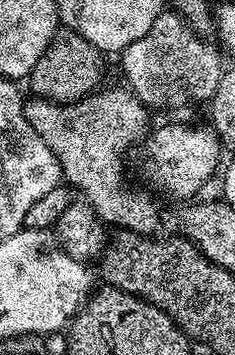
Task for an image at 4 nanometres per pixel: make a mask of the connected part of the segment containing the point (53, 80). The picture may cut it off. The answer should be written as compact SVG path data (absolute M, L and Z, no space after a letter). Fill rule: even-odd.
M66 27L56 29L50 46L42 50L42 58L34 62L34 70L26 78L26 84L32 87L31 95L42 100L51 100L54 104L73 104L83 96L90 96L101 87L100 75L104 72L105 57L82 34Z

